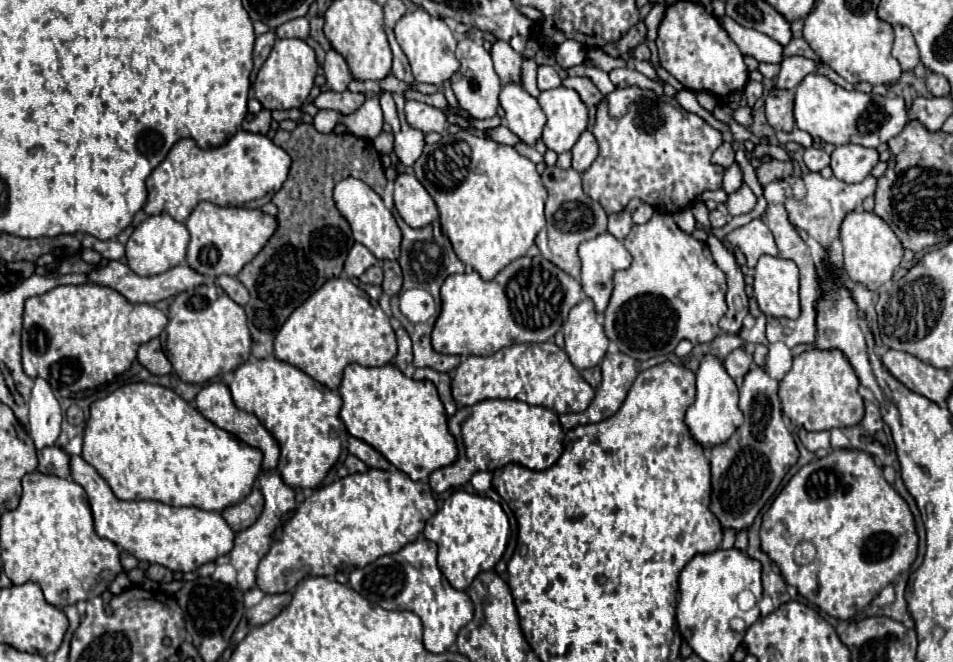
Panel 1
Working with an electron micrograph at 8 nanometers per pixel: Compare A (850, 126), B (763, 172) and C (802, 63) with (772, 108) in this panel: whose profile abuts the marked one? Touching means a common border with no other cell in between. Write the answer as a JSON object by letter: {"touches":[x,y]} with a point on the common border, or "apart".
{"A":{"touches":[792,108]},"B":"apart","C":{"touches":[784,88]}}

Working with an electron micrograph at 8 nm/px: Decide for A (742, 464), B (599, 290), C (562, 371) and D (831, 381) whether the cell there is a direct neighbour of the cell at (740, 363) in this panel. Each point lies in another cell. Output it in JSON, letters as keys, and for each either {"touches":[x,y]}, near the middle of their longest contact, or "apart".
{"A":{"touches":[744,376]},"B":"apart","C":"apart","D":"apart"}

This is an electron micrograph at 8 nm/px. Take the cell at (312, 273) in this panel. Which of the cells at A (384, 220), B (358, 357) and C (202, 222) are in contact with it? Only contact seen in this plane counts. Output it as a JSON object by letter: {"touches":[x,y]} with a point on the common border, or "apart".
{"A":{"touches":[337,208]},"B":{"touches":[298,306]},"C":{"touches":[262,248]}}

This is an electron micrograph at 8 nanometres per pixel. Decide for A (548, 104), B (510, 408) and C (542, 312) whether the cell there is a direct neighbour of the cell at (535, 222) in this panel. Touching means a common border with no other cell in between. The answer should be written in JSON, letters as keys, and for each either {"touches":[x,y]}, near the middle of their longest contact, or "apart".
{"A":"apart","B":"apart","C":{"touches":[499,271]}}

